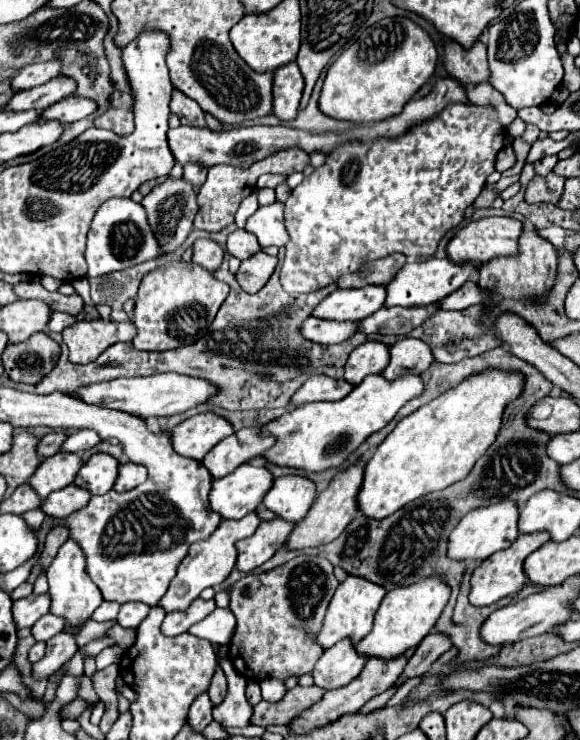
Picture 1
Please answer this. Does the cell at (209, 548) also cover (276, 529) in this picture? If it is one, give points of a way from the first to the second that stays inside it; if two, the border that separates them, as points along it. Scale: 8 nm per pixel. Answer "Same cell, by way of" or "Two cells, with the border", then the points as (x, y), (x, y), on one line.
Two cells, with the border (235, 567), (237, 559), (235, 544), (242, 539), (251, 537), (261, 522)

